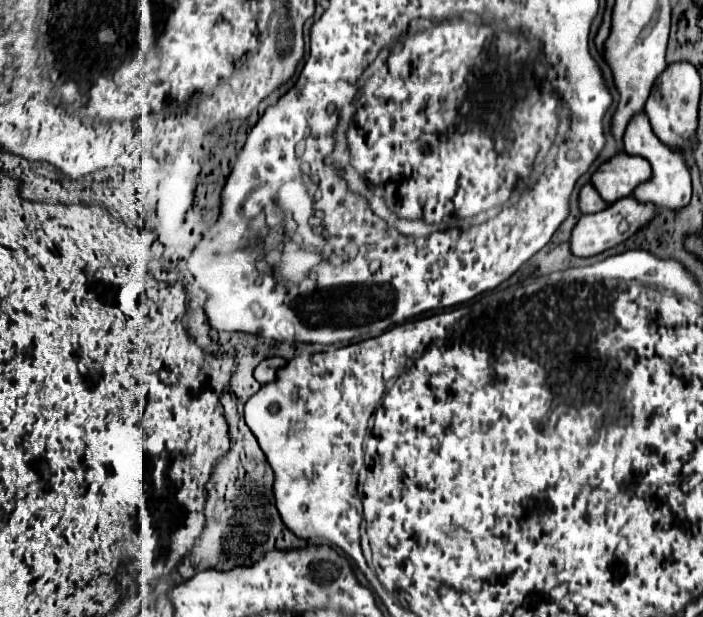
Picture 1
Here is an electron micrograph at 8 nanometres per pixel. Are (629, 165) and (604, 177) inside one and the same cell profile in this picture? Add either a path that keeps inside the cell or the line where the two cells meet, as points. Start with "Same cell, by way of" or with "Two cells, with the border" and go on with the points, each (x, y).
Same cell, by way of (619, 171)

